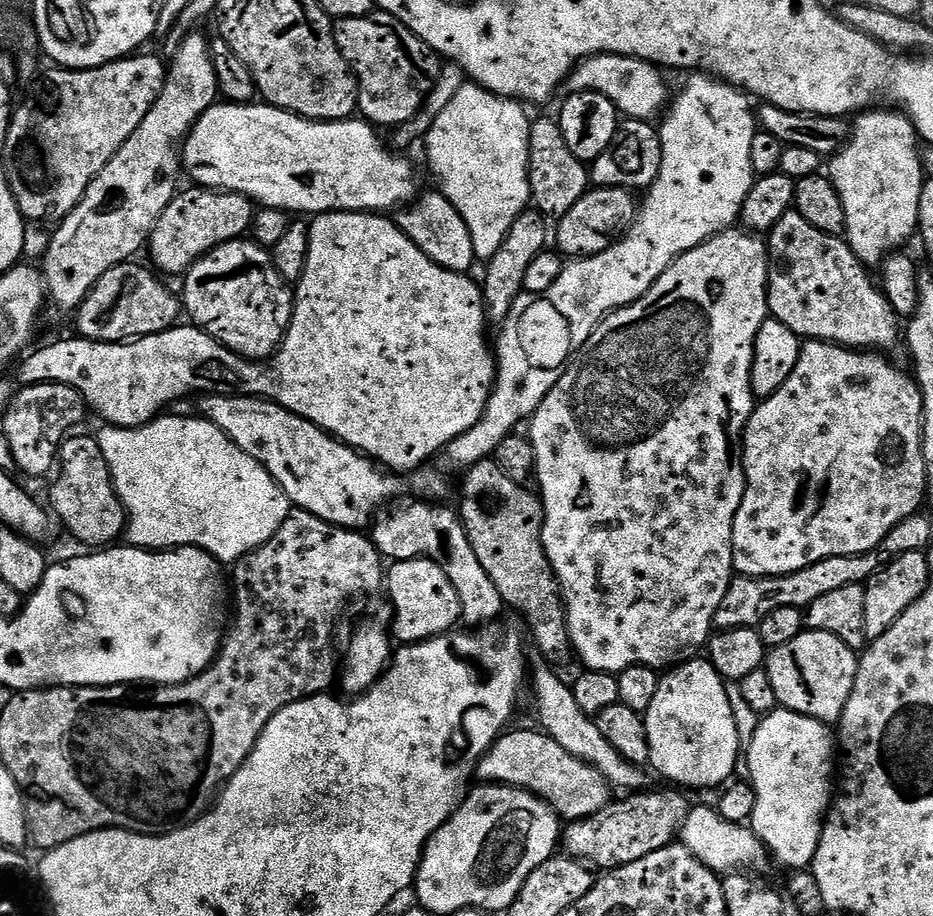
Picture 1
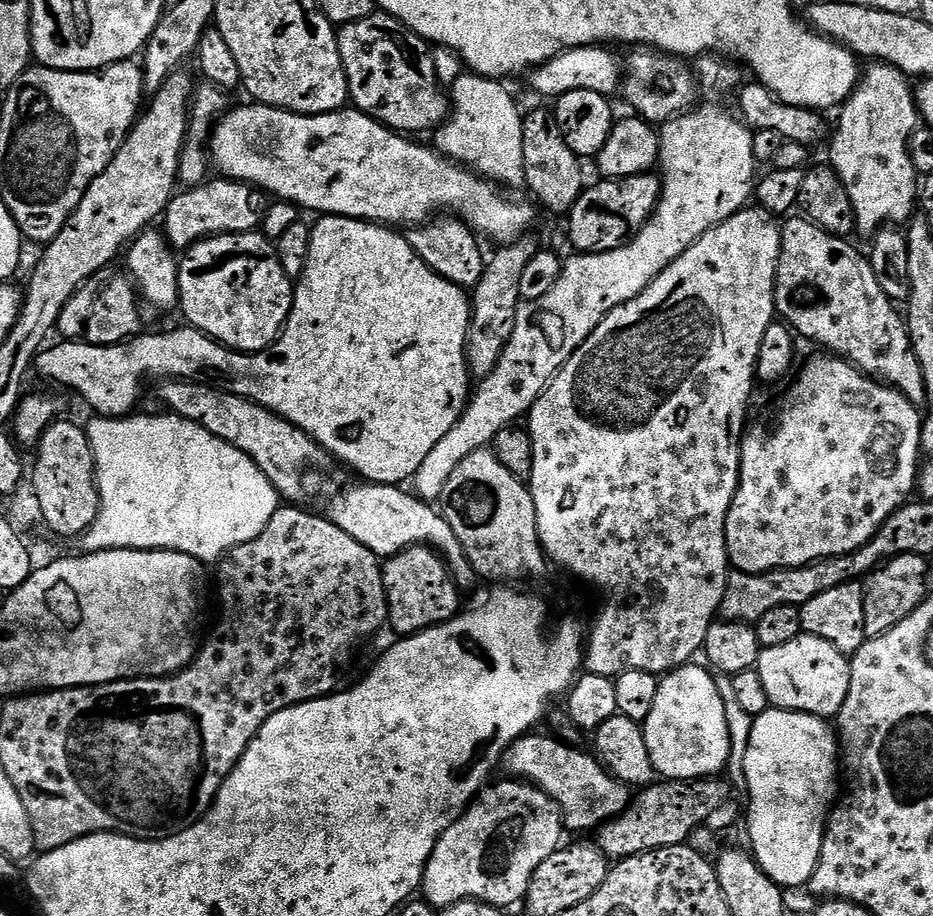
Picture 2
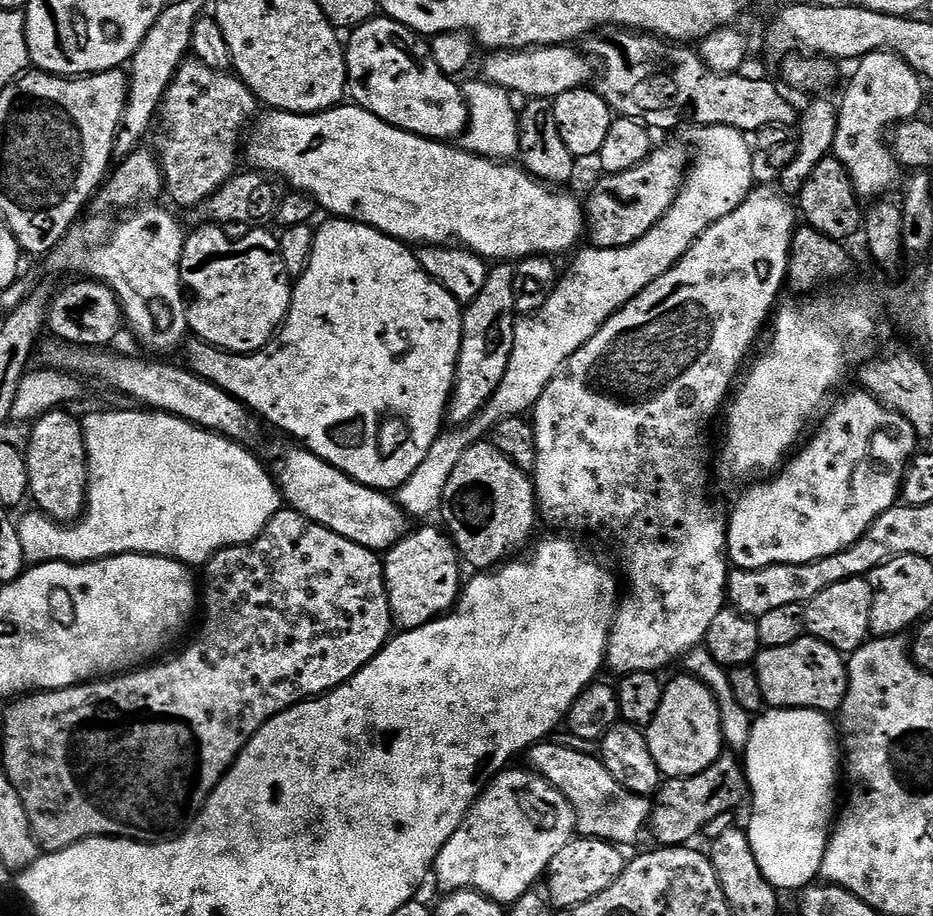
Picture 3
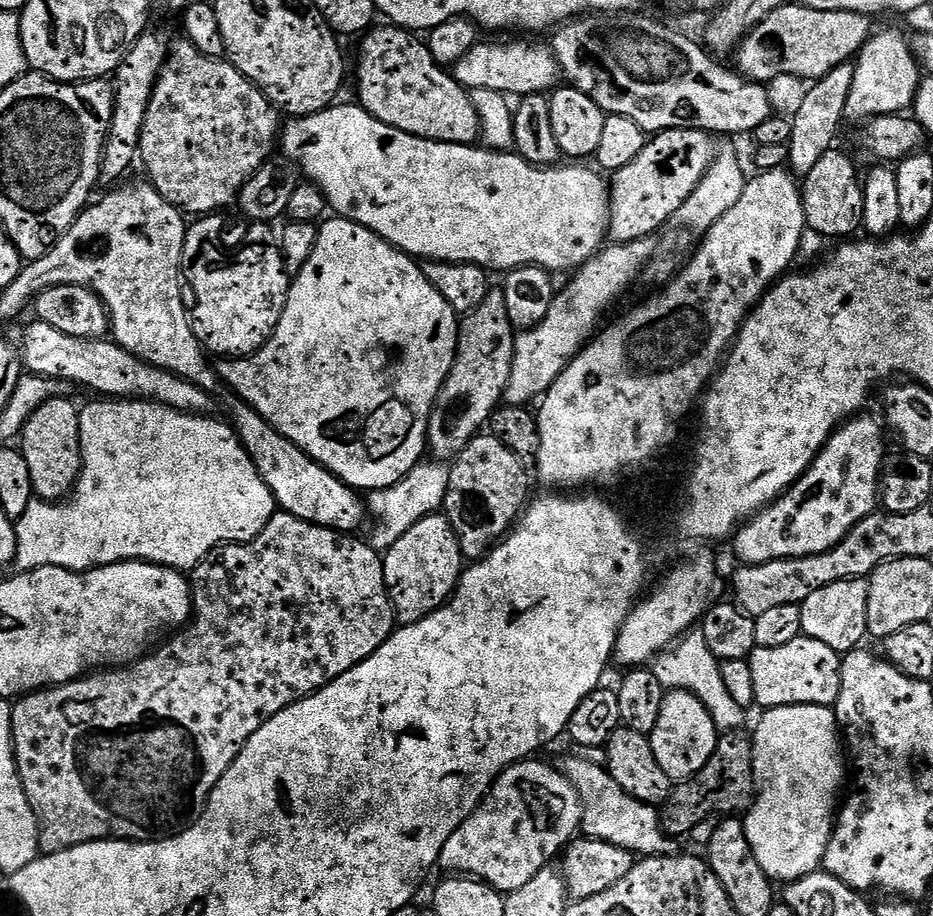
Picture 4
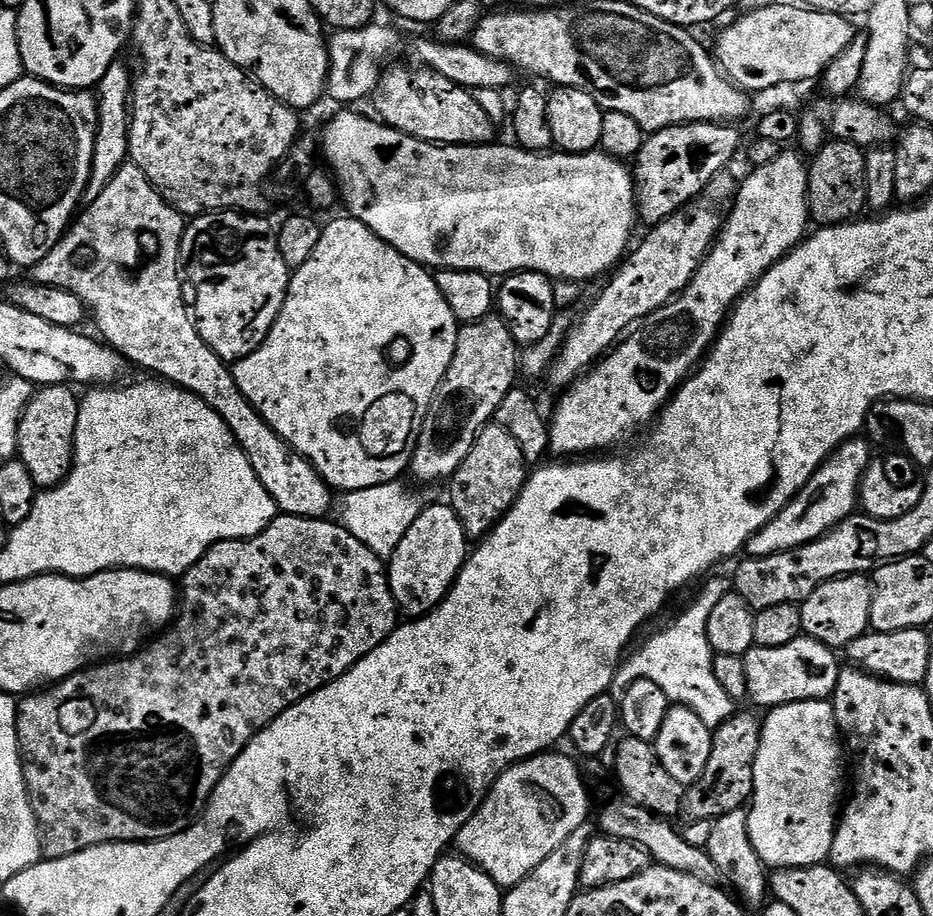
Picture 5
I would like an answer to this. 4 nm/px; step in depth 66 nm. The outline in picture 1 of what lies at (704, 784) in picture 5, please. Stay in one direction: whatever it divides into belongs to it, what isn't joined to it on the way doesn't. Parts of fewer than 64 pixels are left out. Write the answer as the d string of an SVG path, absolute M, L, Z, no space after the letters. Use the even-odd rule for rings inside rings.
M640 790L635 794L628 794L625 800L620 800L617 802L610 802L605 808L602 810L598 810L598 814L590 814L586 818L582 818L581 820L571 821L563 829L562 832L562 852L563 855L570 856L574 860L578 860L581 862L587 862L593 869L596 870L611 870L613 868L621 868L622 866L626 866L630 862L638 862L638 858L646 858L646 854L654 854L654 850L662 850L667 844L673 843L677 839L678 833L680 831L681 826L684 825L684 820L688 817L690 811L690 803L688 804L688 800L683 796L685 793L680 790L672 790L676 792L648 792L649 790Z

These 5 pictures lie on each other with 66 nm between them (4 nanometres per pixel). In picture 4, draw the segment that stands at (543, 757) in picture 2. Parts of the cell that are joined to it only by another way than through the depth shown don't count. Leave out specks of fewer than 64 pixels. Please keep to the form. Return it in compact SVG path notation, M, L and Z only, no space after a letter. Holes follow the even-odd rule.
M568 756L558 764L564 777L574 786L583 808L582 832L585 837L624 848L637 857L671 856L677 851L677 841L666 834L665 825L655 807L636 800L608 773L603 763L595 764L584 756Z

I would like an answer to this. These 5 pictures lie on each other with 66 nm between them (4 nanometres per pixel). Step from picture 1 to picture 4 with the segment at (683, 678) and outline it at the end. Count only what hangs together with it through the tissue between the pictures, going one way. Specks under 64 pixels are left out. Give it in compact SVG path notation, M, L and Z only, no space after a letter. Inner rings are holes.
M672 690L664 697L662 714L658 714L658 726L654 726L650 739L658 766L666 770L672 781L683 782L710 762L716 749L718 731L709 710L694 693Z

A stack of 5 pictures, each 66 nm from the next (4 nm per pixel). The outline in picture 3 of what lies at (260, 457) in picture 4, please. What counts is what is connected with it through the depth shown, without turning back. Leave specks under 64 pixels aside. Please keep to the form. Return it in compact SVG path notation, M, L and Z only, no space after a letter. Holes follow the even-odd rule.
M303 446L284 448L276 460L274 479L279 487L283 503L289 509L302 514L307 520L358 542L372 552L383 554L394 547L410 531L410 517L387 491L378 488L367 488L342 470L330 466L313 452Z

